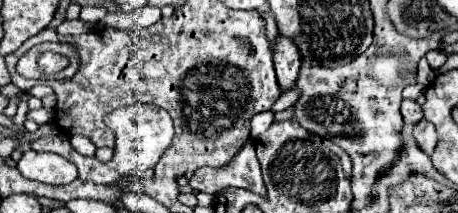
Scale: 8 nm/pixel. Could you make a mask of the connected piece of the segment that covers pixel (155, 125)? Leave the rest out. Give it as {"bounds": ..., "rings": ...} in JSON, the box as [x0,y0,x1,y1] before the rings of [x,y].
{"bounds":[30,104,174,184],"rings":[[[134,104],[128,108],[118,108],[114,110],[108,118],[108,124],[112,126],[114,134],[116,134],[116,148],[114,148],[114,156],[110,162],[100,162],[98,158],[88,158],[78,154],[66,136],[42,136],[34,142],[30,142],[30,146],[34,150],[44,150],[44,152],[54,152],[60,154],[62,158],[66,158],[68,162],[72,162],[78,168],[78,178],[86,180],[86,182],[94,182],[94,184],[110,184],[116,182],[124,176],[142,176],[146,170],[154,168],[160,160],[160,156],[164,154],[164,150],[170,146],[172,136],[174,136],[174,126],[170,120],[170,114],[154,104]]]}

